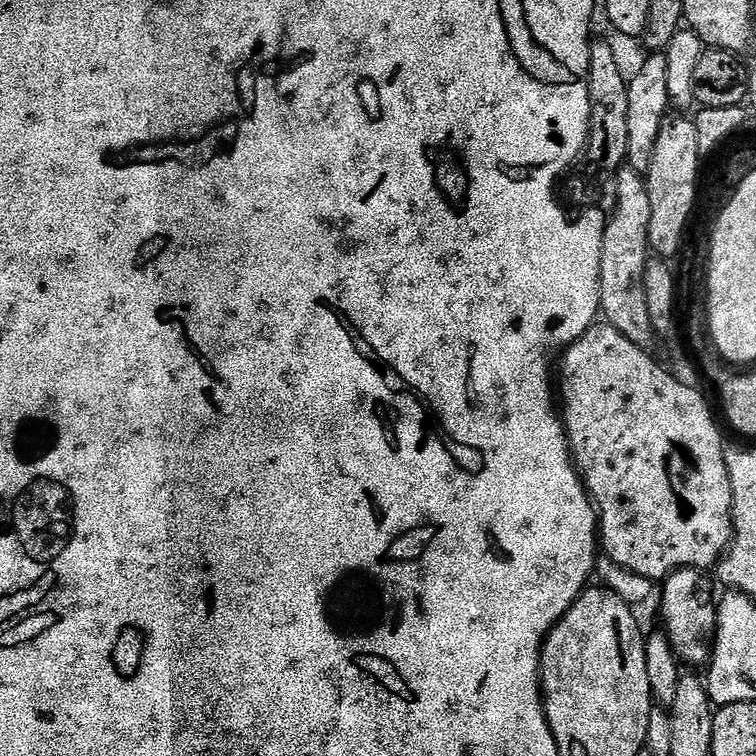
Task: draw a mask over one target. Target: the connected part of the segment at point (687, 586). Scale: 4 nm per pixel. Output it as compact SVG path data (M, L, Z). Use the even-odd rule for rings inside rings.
M686 568L673 572L663 581L664 626L668 640L677 657L686 665L709 663L716 638L717 597L712 597L712 584L703 571Z

